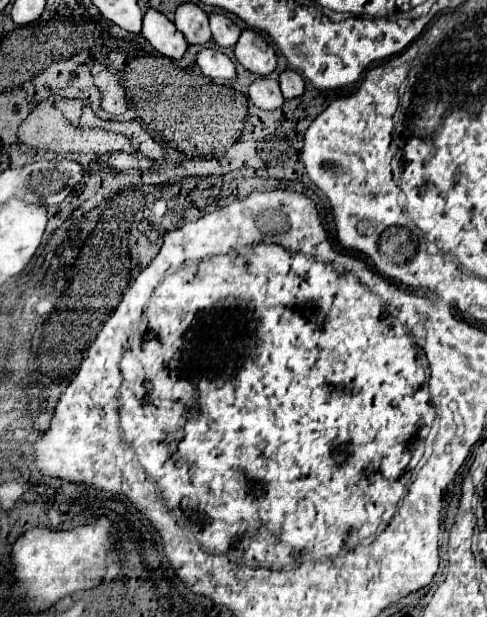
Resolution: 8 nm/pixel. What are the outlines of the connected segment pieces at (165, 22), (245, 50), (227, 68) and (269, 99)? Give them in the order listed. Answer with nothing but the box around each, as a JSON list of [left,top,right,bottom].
[[141,9,187,59],[233,29,277,75],[197,47,235,79],[249,77,283,111]]

